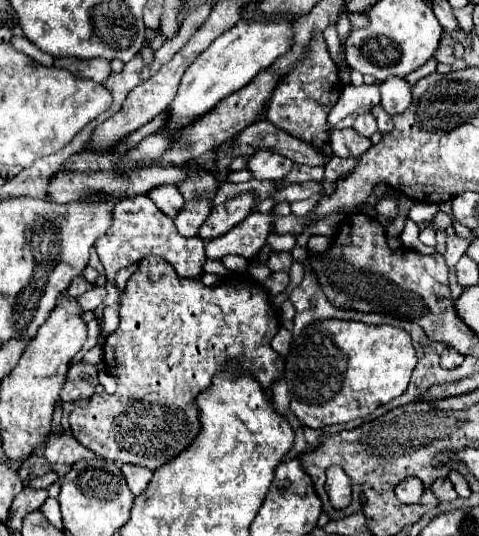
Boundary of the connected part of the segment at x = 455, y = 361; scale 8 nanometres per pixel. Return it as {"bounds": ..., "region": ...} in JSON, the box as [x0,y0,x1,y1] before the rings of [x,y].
{"bounds":[441,348,463,370],"region":[[[451,348],[443,350],[443,354],[441,354],[441,368],[451,370],[451,368],[461,366],[461,362],[463,362],[463,356],[457,350],[451,350]]]}

